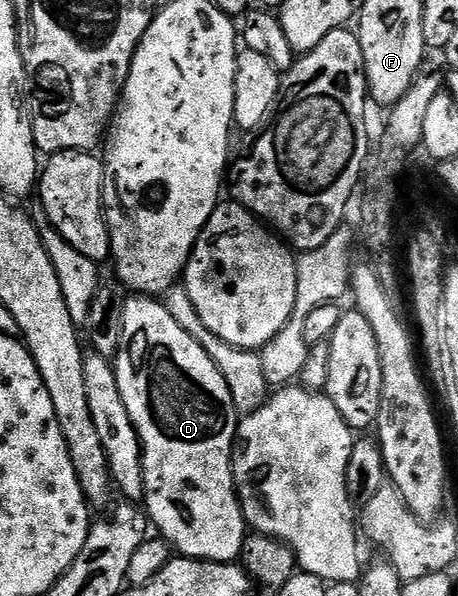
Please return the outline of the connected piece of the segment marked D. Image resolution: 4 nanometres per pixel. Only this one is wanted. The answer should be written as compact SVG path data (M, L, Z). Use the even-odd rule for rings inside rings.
M141 294L131 295L124 301L121 344L113 366L116 370L116 378L120 382L120 395L124 397L124 406L128 406L128 414L132 414L132 422L142 443L144 490L146 491L144 511L156 532L158 528L157 535L165 540L179 557L188 560L211 560L217 564L237 561L242 555L242 547L248 535L248 525L246 515L242 512L242 501L238 499L238 486L234 483L234 446L238 439L240 417L232 402L232 393L228 391L228 382L224 382L224 374L216 370L216 362L208 358L204 348L177 323L159 299Z

